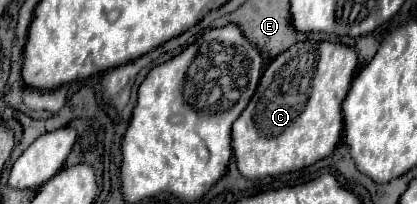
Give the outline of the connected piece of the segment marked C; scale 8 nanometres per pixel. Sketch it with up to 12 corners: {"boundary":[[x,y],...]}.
{"boundary":[[298,42],[232,124],[254,180],[330,156],[358,52]]}

